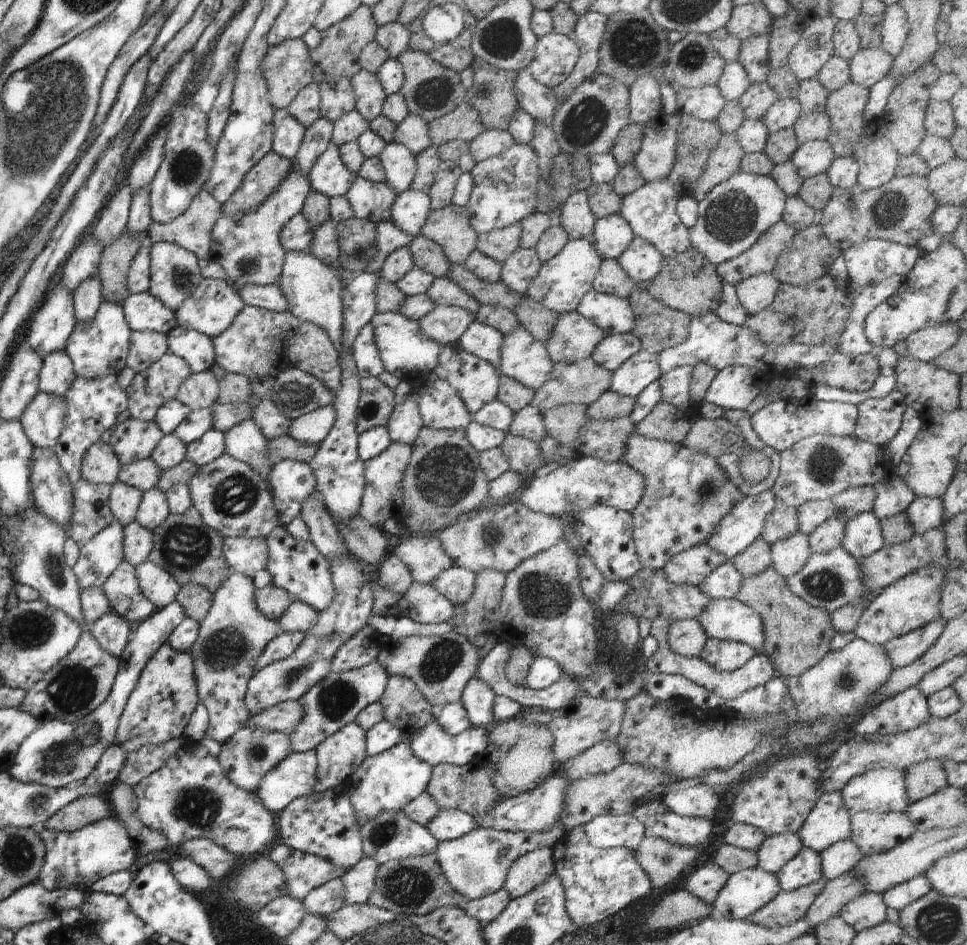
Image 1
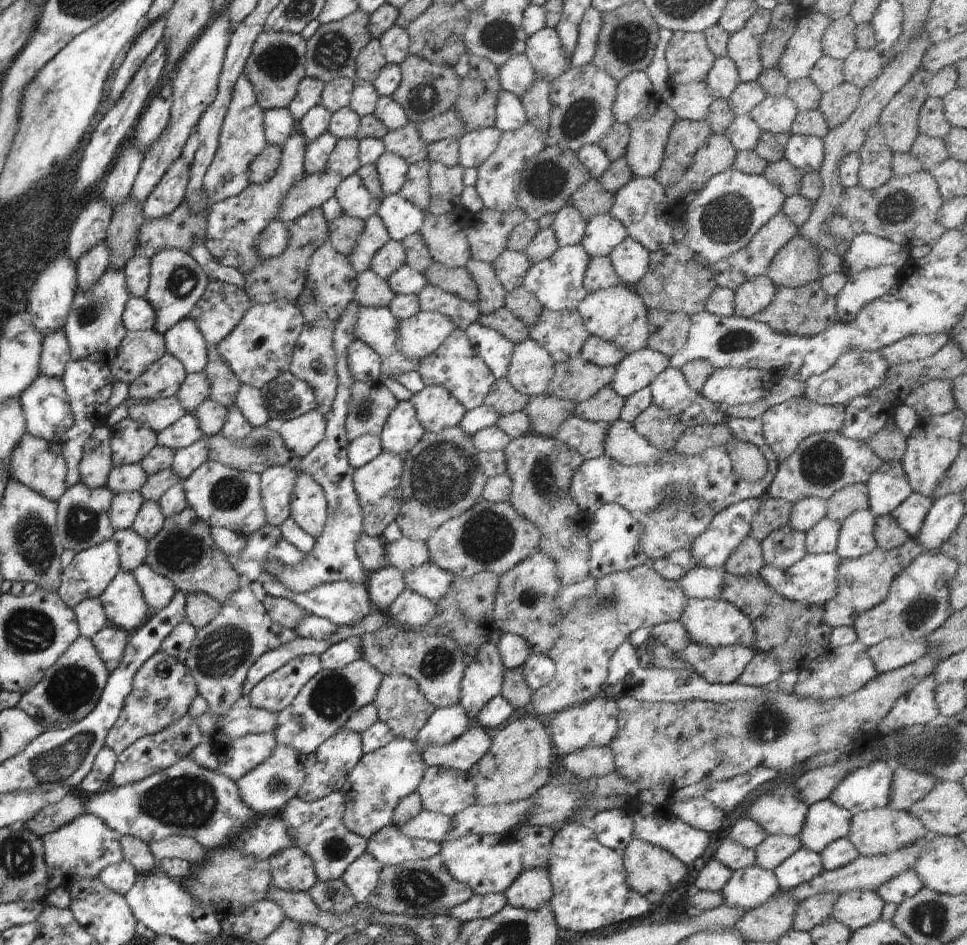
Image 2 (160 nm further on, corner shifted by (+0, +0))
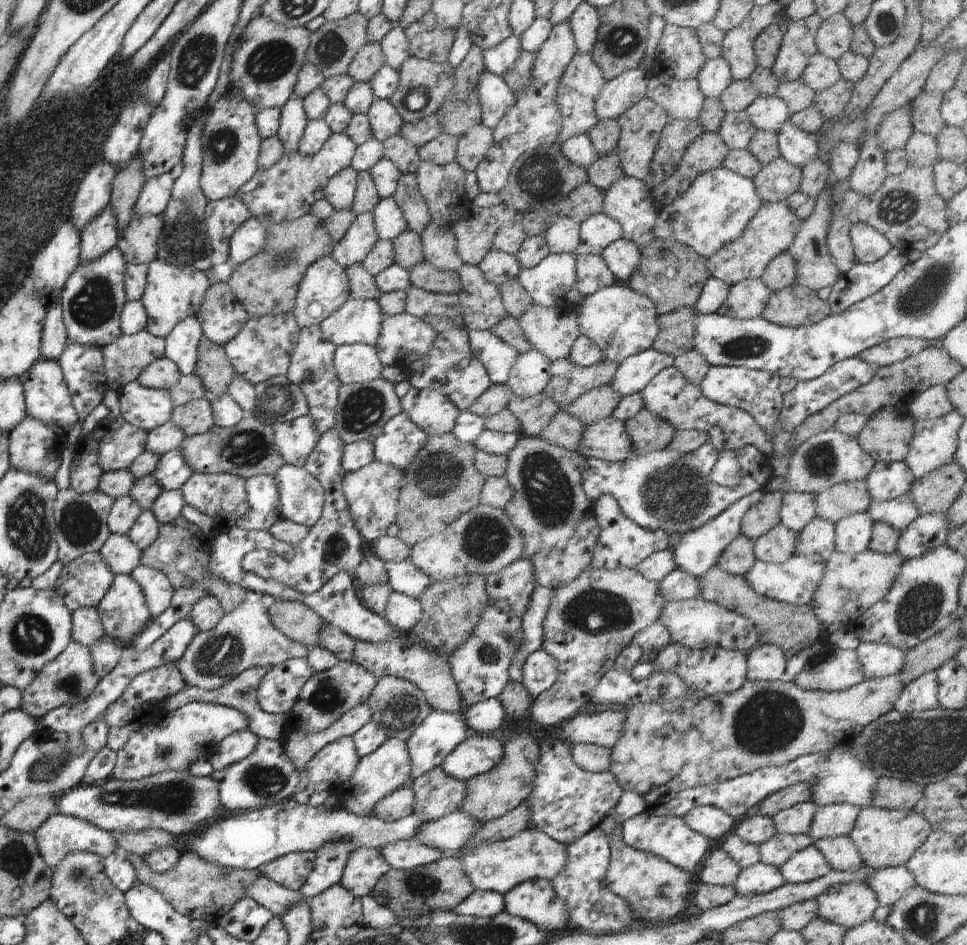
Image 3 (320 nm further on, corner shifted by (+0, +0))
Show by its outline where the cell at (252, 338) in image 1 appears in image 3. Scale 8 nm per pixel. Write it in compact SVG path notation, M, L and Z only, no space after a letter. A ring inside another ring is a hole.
M291 312L281 315L264 315L257 319L249 318L243 324L242 330L223 347L236 374L250 384L257 385L277 376L285 376L299 339L300 329Z

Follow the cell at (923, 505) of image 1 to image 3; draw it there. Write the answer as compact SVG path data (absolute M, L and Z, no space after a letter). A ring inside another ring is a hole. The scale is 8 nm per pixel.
M907 494L889 501L871 501L867 513L874 524L886 523L899 531L904 530L919 516L916 505Z

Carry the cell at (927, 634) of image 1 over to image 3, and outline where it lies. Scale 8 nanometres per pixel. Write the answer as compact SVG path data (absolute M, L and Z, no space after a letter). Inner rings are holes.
M859 643L855 648L865 680L898 675L905 651L882 643Z

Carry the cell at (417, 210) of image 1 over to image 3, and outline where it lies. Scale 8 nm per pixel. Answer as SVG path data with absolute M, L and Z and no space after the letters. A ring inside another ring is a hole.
M392 197L380 199L371 213L379 239L391 241L407 229L403 210L398 208Z

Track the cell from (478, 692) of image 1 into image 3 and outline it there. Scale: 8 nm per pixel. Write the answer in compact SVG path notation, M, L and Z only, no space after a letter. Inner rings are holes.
M488 604L480 612L480 620L477 620L477 625L472 628L470 636L448 656L465 707L497 698L510 680L509 668L522 643L523 626L521 618L514 611L508 609L502 612L494 605Z

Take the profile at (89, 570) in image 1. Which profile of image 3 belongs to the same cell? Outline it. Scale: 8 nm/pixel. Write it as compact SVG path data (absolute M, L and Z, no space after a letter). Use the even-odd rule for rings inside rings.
M99 552L86 553L63 566L54 589L71 613L86 607L96 609L114 575Z

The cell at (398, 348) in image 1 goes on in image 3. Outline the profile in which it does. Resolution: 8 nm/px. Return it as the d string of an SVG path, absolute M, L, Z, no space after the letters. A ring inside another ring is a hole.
M349 298L318 326L324 340L336 346L364 343L374 347L385 316L377 300Z

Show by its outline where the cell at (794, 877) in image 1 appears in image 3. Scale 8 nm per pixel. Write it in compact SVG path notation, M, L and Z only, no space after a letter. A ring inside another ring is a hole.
M813 844L792 855L779 869L785 882L792 884L822 878L832 870L824 855Z

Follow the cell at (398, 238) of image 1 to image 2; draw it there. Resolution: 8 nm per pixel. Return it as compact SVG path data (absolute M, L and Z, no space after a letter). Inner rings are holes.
M377 214L369 216L365 220L360 238L356 241L346 258L357 273L364 272L370 269L372 257L390 239L382 219Z

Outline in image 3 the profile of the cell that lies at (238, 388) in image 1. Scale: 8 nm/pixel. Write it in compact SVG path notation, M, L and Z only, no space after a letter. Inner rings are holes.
M206 335L198 341L198 356L194 374L205 388L205 399L212 402L228 390L228 385L237 375L223 346L212 342Z

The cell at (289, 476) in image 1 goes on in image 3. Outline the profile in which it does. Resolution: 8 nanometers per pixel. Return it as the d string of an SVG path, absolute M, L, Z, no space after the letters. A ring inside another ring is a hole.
M258 475L246 481L247 509L244 517L235 522L237 527L247 531L268 531L269 528L282 518L281 502L275 480L272 475Z

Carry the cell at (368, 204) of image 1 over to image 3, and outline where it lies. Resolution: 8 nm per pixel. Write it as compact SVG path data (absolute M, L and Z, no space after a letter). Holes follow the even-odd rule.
M351 166L343 168L325 184L325 199L335 210L351 208L357 185L357 173Z

